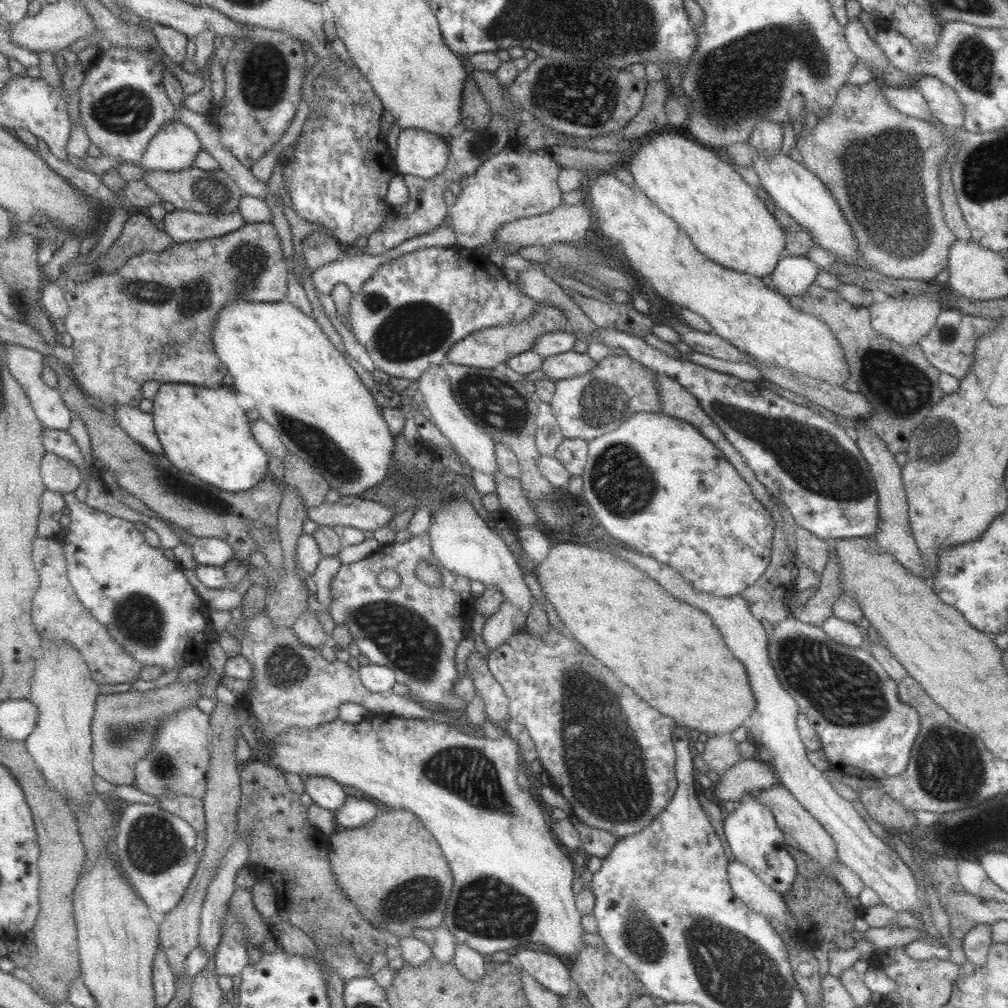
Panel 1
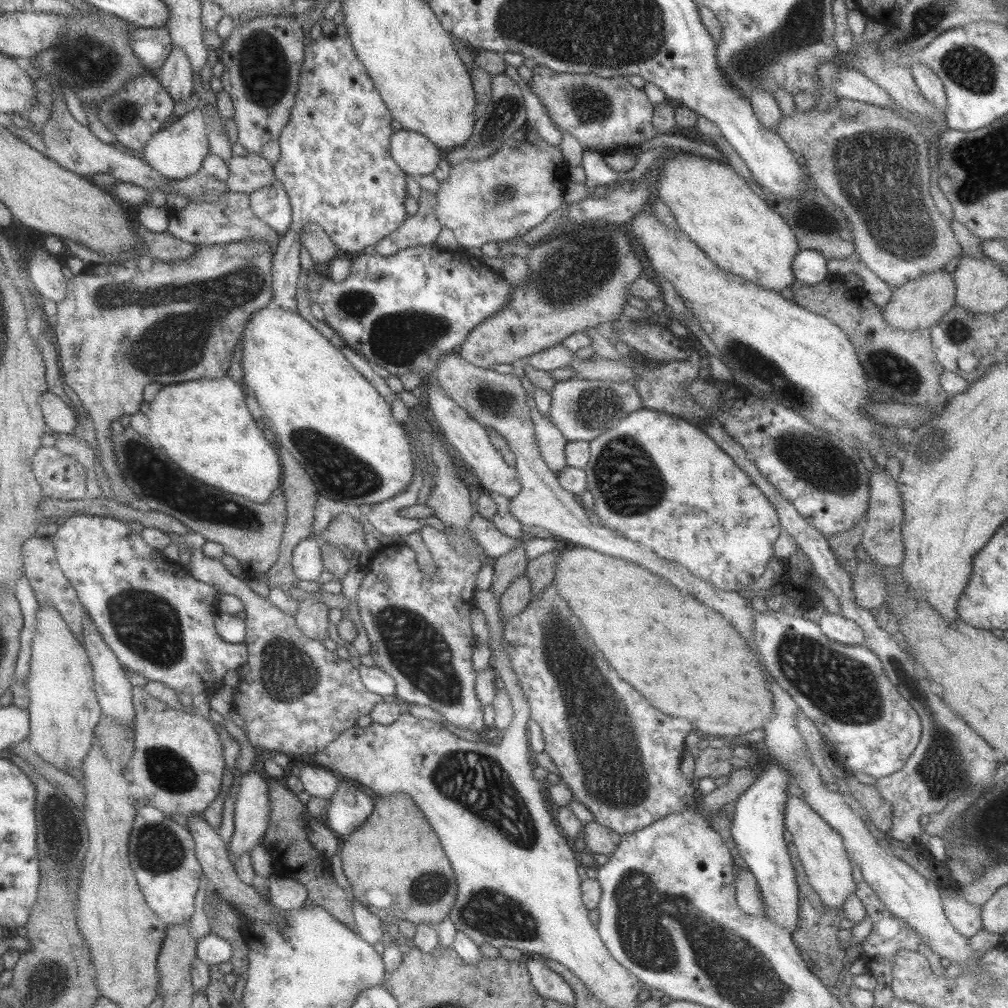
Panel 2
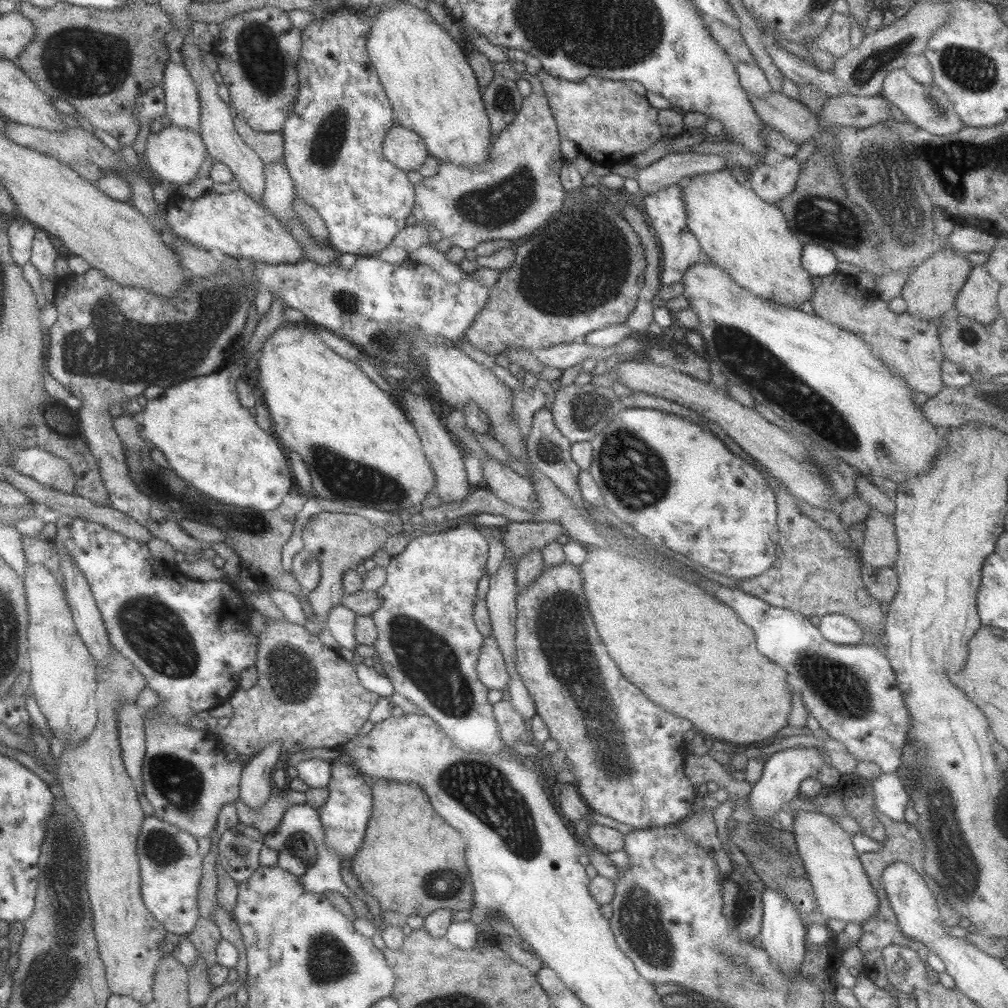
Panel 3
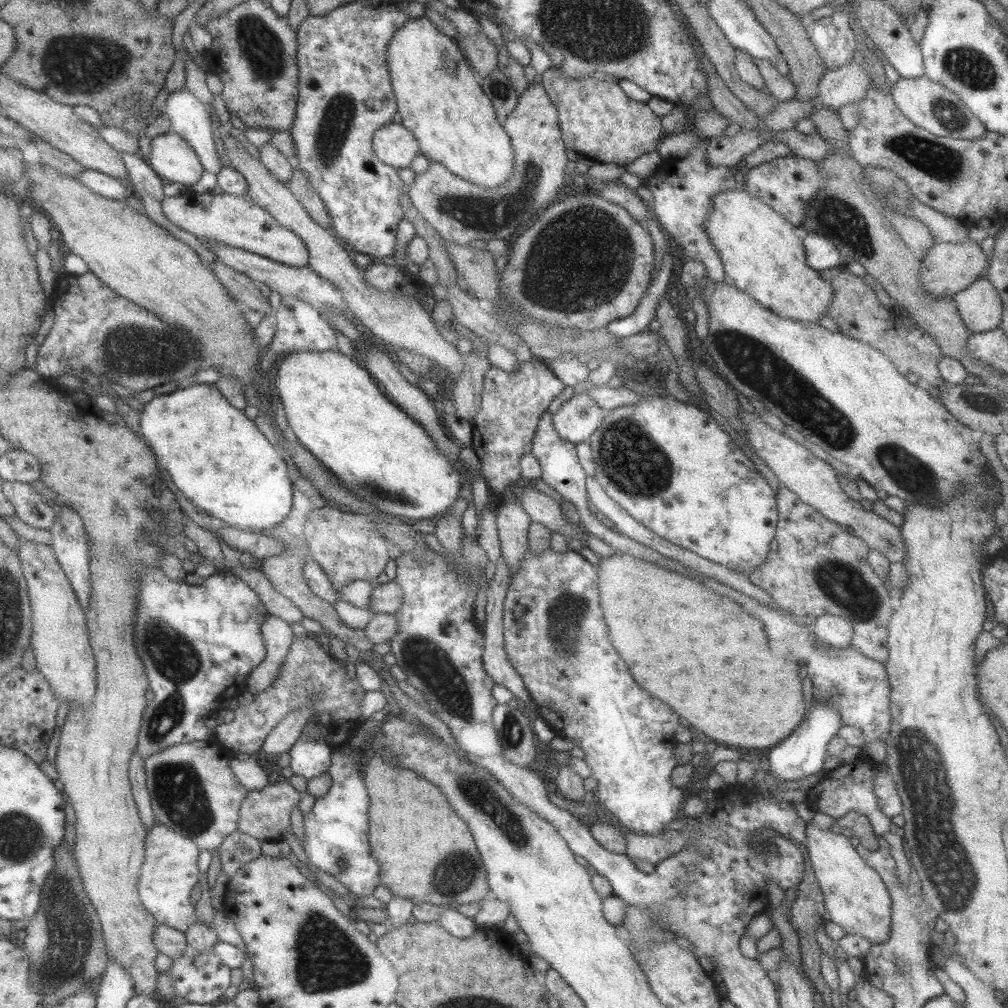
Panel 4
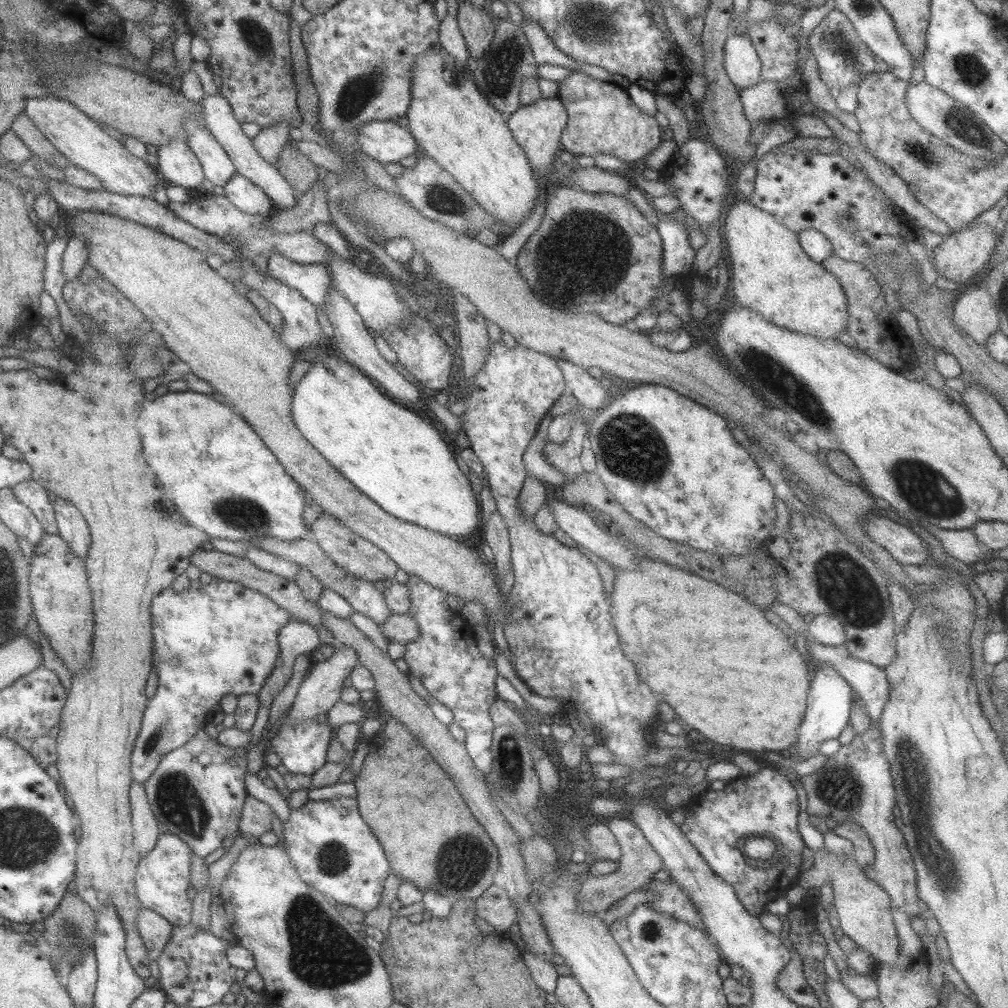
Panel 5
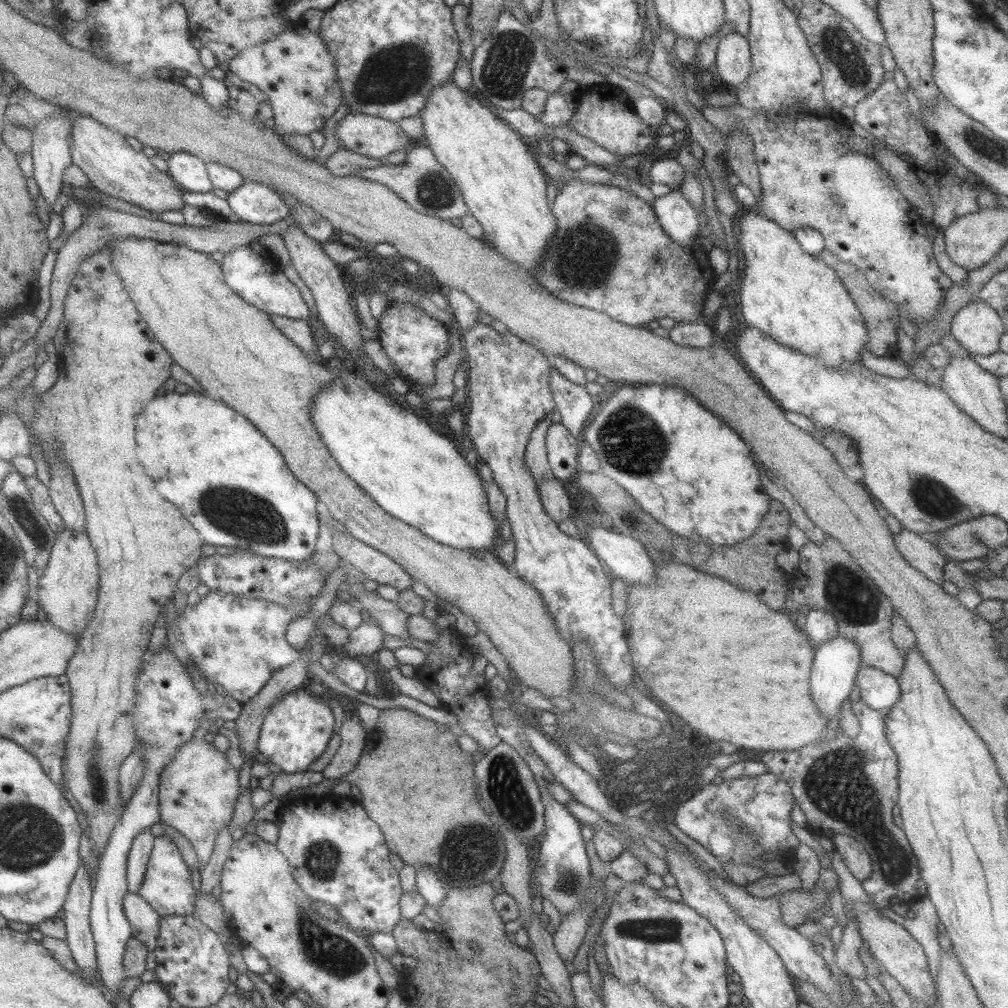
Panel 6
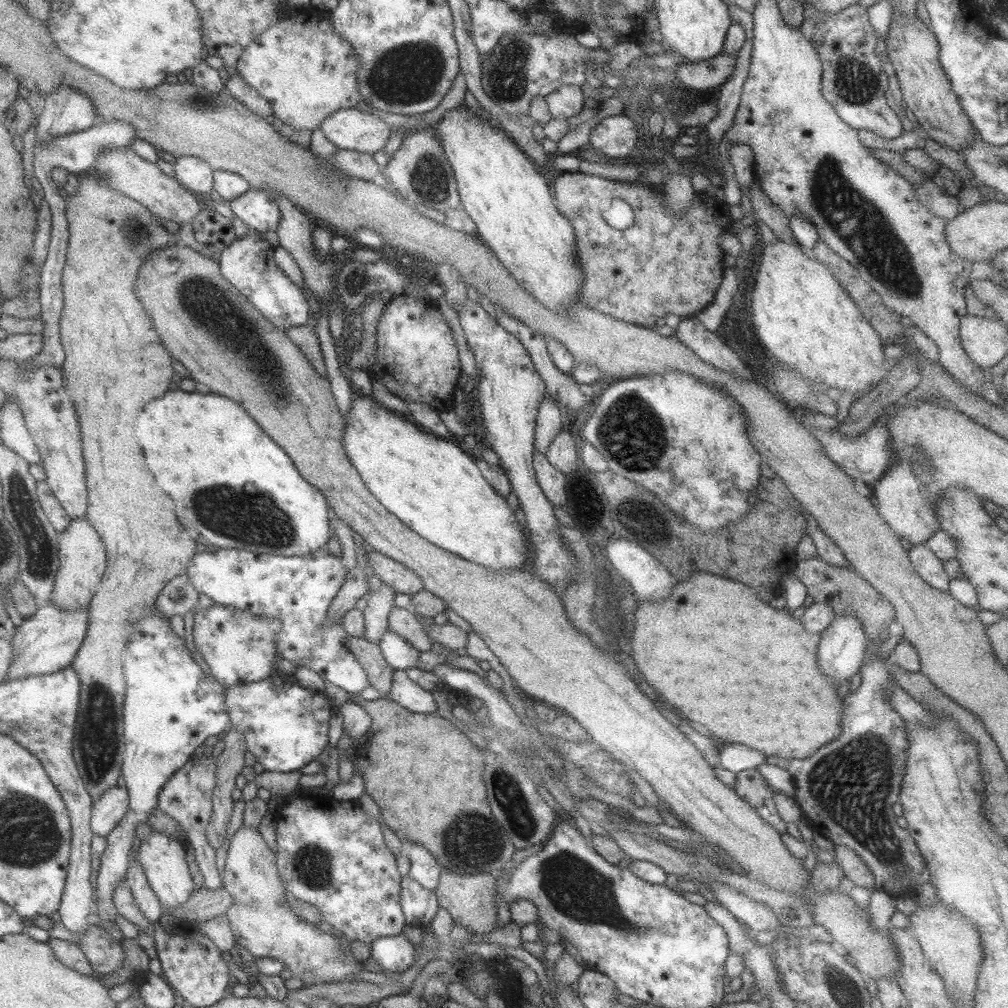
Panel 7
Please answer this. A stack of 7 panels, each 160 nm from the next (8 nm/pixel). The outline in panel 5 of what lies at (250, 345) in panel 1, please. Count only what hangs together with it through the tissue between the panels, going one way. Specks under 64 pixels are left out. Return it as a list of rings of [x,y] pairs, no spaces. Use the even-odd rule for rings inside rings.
[[[329,353],[325,358],[317,360],[317,362],[311,362],[304,375],[305,376],[297,382],[297,386],[292,389],[290,413],[293,422],[296,424],[297,430],[299,430],[301,436],[303,436],[313,448],[316,448],[317,452],[319,452],[339,474],[342,474],[353,486],[355,486],[355,488],[358,488],[364,495],[367,495],[369,499],[375,504],[378,504],[391,516],[399,517],[405,522],[416,524],[420,527],[428,528],[440,535],[447,535],[449,538],[459,540],[460,542],[469,538],[471,532],[476,532],[476,534],[478,534],[480,506],[475,503],[476,500],[473,498],[473,493],[471,493],[469,481],[467,481],[466,476],[459,471],[455,457],[451,453],[451,450],[449,450],[447,442],[441,439],[439,432],[433,428],[433,426],[424,422],[417,413],[407,406],[401,405],[390,397],[387,397],[382,390],[367,378],[367,376],[364,376],[361,371],[358,371],[351,363],[348,363],[341,356],[338,357]]]

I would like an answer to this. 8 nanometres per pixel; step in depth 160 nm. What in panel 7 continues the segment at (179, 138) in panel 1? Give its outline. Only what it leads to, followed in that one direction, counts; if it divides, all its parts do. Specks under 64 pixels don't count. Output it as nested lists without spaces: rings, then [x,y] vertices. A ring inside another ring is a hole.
[[[194,156],[176,157],[173,164],[175,181],[194,194],[211,192],[212,169]]]

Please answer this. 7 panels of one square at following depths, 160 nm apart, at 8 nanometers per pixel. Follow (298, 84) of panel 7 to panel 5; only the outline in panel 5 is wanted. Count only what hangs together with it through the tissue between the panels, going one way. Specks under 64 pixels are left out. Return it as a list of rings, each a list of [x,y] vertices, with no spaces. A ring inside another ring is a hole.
[[[281,120],[281,123],[261,129],[252,139],[255,151],[269,165],[275,166],[277,164],[279,153],[290,140],[289,128],[293,127]]]

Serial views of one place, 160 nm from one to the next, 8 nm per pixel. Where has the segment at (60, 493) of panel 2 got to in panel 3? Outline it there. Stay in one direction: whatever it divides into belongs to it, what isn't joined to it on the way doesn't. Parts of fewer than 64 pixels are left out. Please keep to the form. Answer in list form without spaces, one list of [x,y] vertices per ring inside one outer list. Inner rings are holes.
[[[38,446],[25,447],[14,454],[11,462],[17,472],[30,476],[39,484],[63,494],[76,494],[75,479],[69,463]]]

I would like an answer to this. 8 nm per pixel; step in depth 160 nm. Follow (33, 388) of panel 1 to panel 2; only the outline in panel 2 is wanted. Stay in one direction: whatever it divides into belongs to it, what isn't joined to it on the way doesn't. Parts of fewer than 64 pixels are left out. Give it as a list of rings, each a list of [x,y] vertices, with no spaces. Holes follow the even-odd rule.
[[[45,391],[38,405],[44,423],[52,432],[57,432],[58,434],[72,434],[77,418],[75,418],[73,411],[60,397],[54,393]]]

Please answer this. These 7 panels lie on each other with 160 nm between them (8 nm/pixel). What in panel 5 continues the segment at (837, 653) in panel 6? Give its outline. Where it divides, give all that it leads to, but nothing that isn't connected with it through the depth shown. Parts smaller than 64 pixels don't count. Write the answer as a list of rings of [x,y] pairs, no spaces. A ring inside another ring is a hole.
[[[824,663],[819,664],[811,684],[809,684],[809,692],[807,692],[807,710],[805,710],[805,716],[803,716],[803,722],[799,724],[799,732],[797,732],[797,740],[793,746],[789,748],[785,754],[790,761],[802,761],[815,755],[817,748],[823,740],[829,740],[829,738],[836,738],[839,733],[849,723],[849,707],[851,706],[852,688],[850,684],[837,674],[833,668]]]

